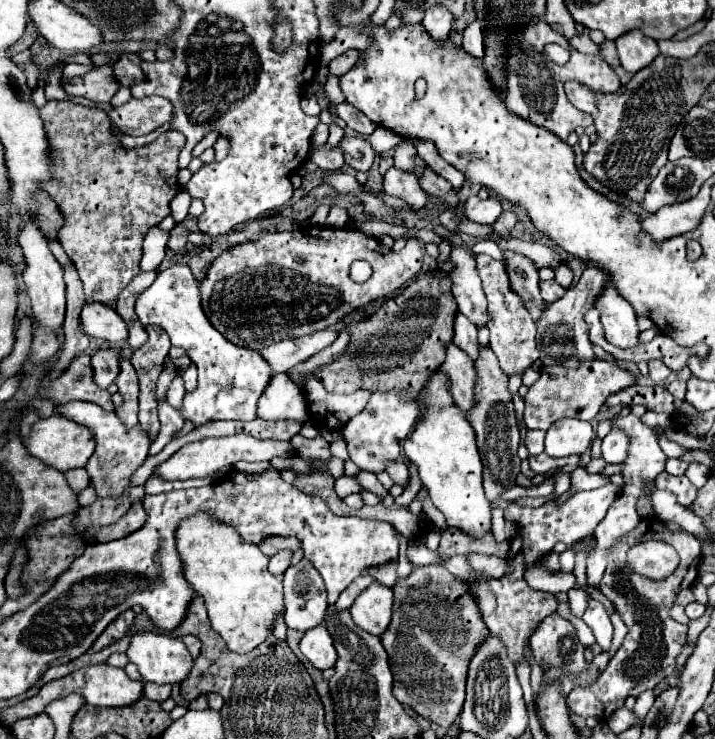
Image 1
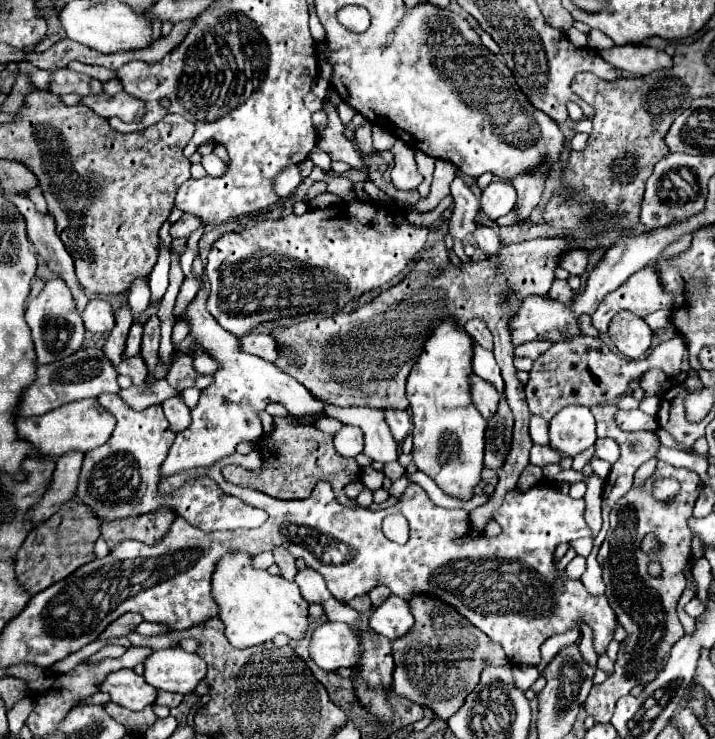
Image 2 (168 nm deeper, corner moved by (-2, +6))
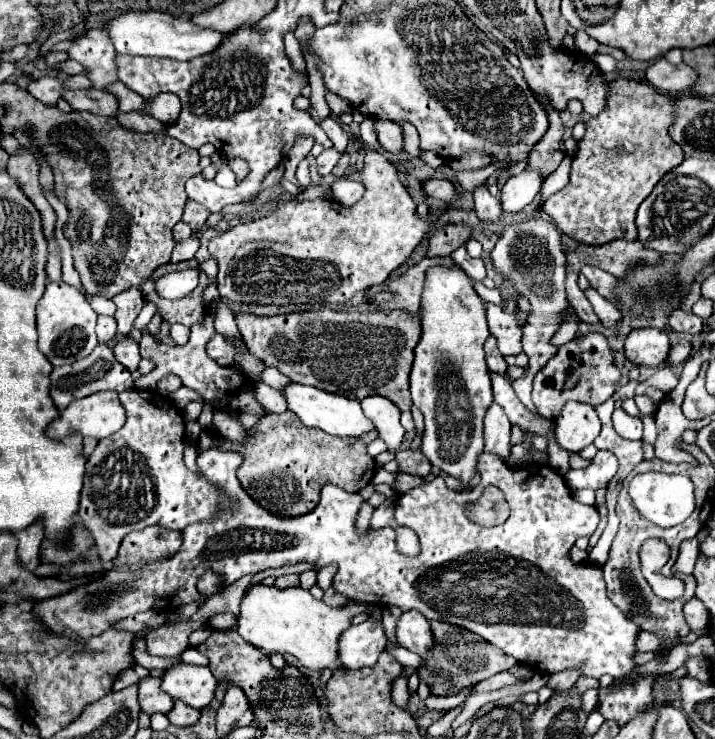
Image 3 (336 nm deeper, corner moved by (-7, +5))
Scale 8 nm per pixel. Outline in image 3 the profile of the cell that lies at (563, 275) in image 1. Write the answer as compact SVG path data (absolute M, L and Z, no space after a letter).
M586 288L584 296L590 300L590 304L592 304L592 308L598 314L602 324L616 324L616 322L620 322L622 316L620 316L618 308L612 302L608 302L606 298L602 298L594 288Z

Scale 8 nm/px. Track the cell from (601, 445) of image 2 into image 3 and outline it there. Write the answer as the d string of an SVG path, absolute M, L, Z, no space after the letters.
M598 450L598 454L592 458L588 468L570 470L564 476L564 480L572 490L578 490L578 488L596 490L600 486L606 486L612 480L612 476L616 474L616 470L618 470L616 456L612 456L612 452L608 452L608 450Z

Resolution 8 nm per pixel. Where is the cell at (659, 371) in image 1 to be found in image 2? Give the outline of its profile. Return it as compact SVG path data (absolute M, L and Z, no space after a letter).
M651 369L651 371L643 373L643 377L641 377L641 389L645 391L647 397L659 395L663 391L665 381L669 381L669 377L665 375L663 369Z

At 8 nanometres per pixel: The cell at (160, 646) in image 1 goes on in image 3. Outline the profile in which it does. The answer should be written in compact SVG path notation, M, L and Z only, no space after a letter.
M180 662L164 668L162 672L162 690L184 704L200 710L214 698L218 682L208 666Z

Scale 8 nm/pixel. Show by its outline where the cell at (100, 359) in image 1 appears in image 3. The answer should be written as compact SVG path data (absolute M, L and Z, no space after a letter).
M132 286L132 288L128 288L128 290L120 292L120 294L116 294L112 300L114 300L114 304L116 304L116 314L114 314L114 318L116 318L116 322L118 322L118 332L120 332L122 336L128 336L130 330L132 330L132 326L134 326L136 316L138 316L140 310L142 310L144 296L142 296L140 288Z

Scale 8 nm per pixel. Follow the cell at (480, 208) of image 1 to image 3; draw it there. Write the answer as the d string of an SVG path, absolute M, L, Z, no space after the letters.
M520 172L518 176L510 176L506 180L506 184L502 186L502 190L500 190L502 210L504 212L520 212L524 206L528 206L536 198L540 186L542 186L542 176L538 172Z

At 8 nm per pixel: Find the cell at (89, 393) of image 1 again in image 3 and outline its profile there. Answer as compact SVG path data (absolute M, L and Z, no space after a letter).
M98 344L94 348L94 352L90 356L86 356L84 360L76 360L70 366L58 366L52 370L52 386L50 386L50 396L56 404L56 408L62 412L72 398L80 398L80 396L90 396L94 392L100 390L114 390L114 392L124 392L124 390L132 390L134 388L134 380L128 372L128 368L124 368L116 358L114 352L108 344Z

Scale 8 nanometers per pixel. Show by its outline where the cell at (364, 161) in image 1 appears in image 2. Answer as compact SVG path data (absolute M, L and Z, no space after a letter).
M325 101L325 107L323 107L323 109L325 109L327 115L329 115L329 127L319 133L319 137L317 137L317 147L323 149L323 151L331 157L331 161L345 161L345 163L349 163L349 165L355 167L355 169L367 171L367 167L365 167L363 161L361 161L359 149L355 147L355 143L351 143L351 141L343 135L343 123L341 123L335 107L333 107L329 101Z

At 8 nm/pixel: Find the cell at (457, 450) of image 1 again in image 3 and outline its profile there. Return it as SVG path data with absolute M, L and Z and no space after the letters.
M436 266L426 272L420 312L422 312L422 338L416 346L414 352L416 358L410 372L412 402L422 412L426 422L420 450L432 462L432 466L438 466L444 474L454 476L462 484L470 484L470 480L476 476L476 460L484 452L482 420L486 408L492 402L490 374L484 362L484 342L490 336L484 302L474 292L464 270L460 270L458 266L456 268Z

